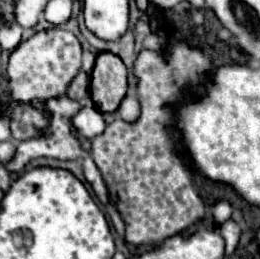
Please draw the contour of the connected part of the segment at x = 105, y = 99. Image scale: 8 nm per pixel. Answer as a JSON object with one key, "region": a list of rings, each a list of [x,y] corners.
{"region":[[[100,53],[90,81],[90,97],[100,113],[114,113],[126,95],[126,65],[112,53]]]}

